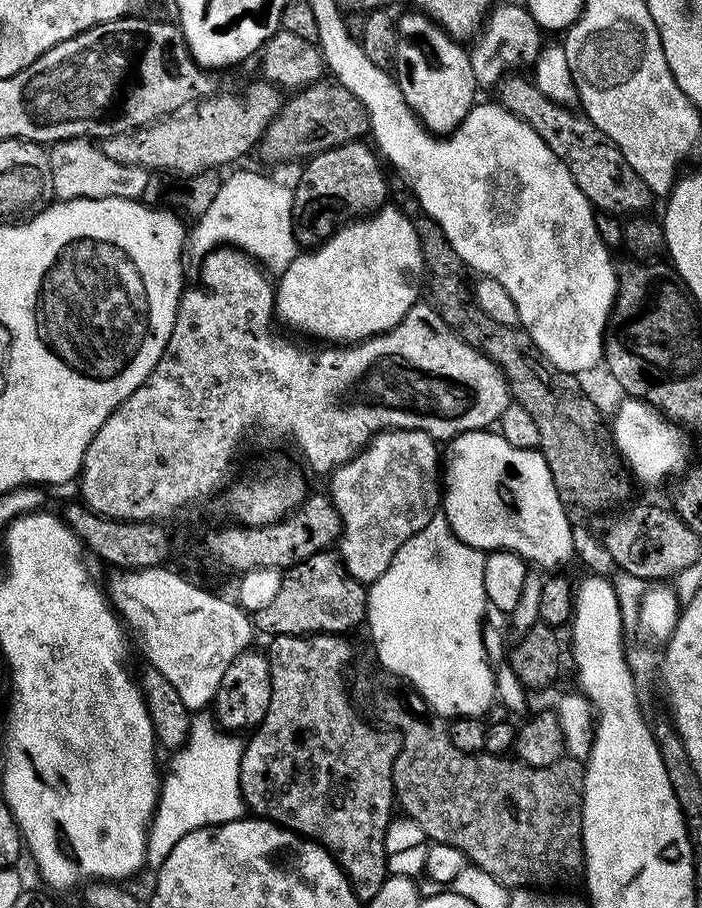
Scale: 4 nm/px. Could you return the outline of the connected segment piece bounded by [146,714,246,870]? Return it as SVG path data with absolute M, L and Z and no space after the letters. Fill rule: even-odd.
M196 714L191 717L188 742L184 747L175 749L173 756L176 757L172 760L172 769L168 773L165 771L160 781L160 799L156 802L156 813L152 815L152 823L148 826L146 864L149 869L159 868L166 854L170 854L170 850L178 844L178 838L182 838L187 832L225 824L245 815L244 799L240 793L241 737L221 730L211 715L204 715L208 714Z

